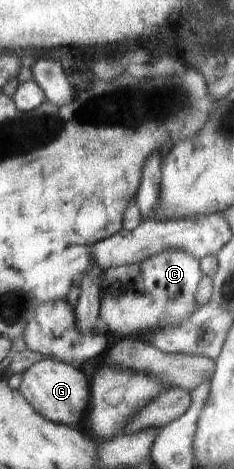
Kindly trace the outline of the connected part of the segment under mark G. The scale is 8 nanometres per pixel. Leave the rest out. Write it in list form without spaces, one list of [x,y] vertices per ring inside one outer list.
[[[45,358],[30,366],[23,373],[23,381],[19,390],[47,420],[64,425],[81,426],[83,418],[85,418],[83,412],[85,412],[89,400],[93,400],[89,394],[89,382],[87,382],[85,374],[79,370],[79,366],[53,358]]]

